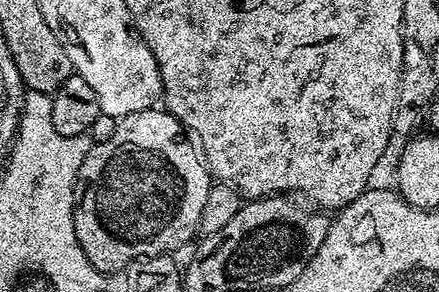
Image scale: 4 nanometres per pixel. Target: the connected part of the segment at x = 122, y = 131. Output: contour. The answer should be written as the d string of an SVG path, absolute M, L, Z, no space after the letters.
M152 108L145 112L133 112L118 119L113 136L109 136L109 140L95 142L92 145L91 151L79 165L79 180L75 183L75 231L81 248L85 250L85 256L89 256L89 264L93 264L93 268L97 268L105 276L112 276L111 274L117 273L118 270L126 271L132 262L137 262L140 258L152 258L158 254L175 252L178 246L185 245L194 234L200 233L199 221L203 219L212 185L213 175L208 170L206 161L201 157L196 143L185 133L183 125L173 115L167 113L166 109Z

